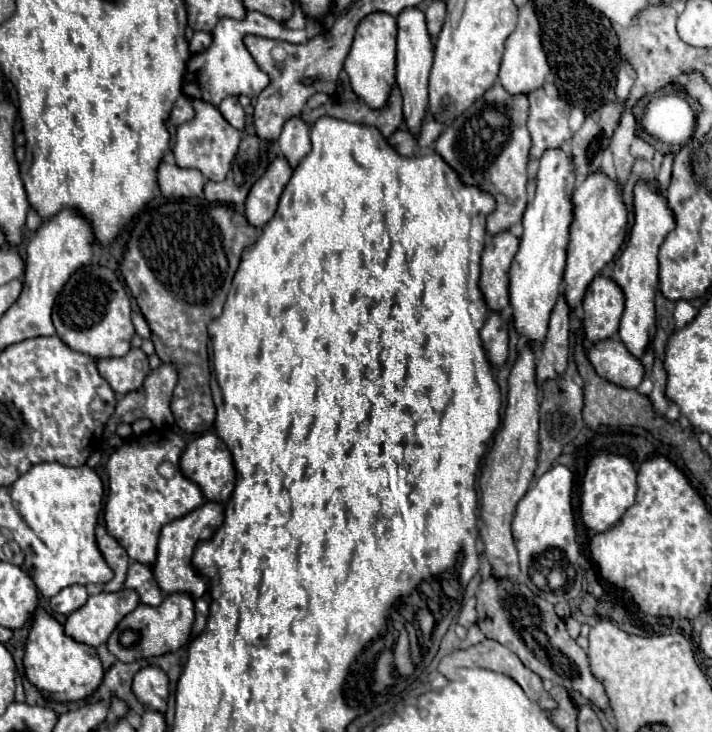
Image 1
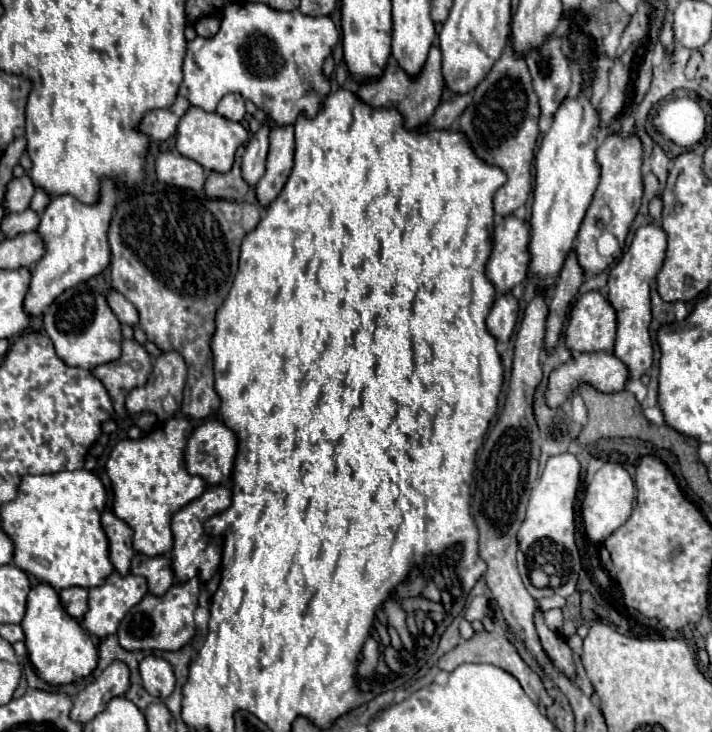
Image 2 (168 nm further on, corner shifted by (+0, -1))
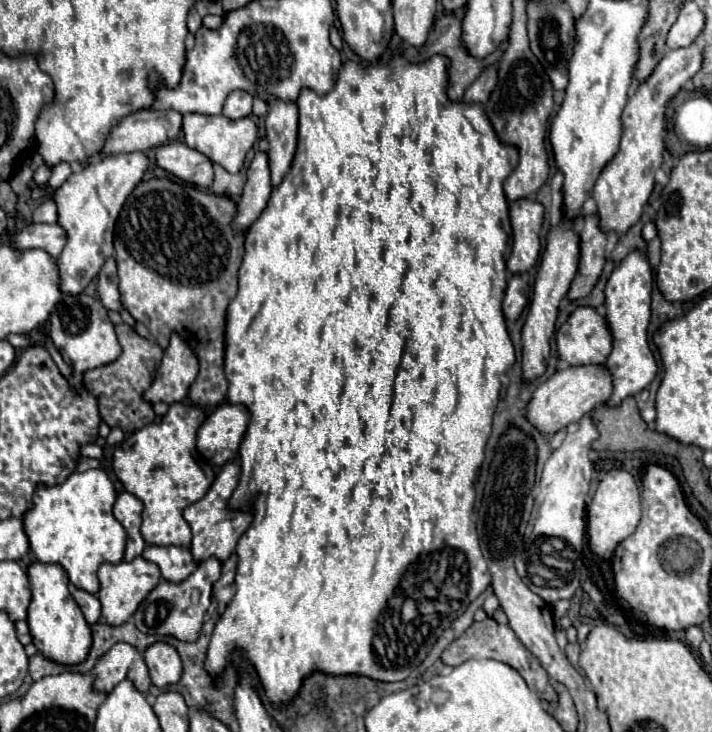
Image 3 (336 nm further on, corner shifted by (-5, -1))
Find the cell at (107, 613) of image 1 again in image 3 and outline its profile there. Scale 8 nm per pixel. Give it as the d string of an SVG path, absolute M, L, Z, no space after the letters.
M137 556L131 562L121 560L119 564L103 562L99 568L99 582L101 582L99 602L103 606L105 622L111 626L119 626L119 624L127 622L135 614L135 610L143 602L143 598L159 584L159 580L161 580L159 566L153 562L147 562L143 556Z

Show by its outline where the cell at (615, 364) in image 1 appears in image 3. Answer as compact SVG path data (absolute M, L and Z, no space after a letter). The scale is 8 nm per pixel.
M589 364L589 366L569 366L565 370L555 372L549 380L539 384L527 404L525 418L545 436L551 436L559 432L561 428L569 426L571 422L577 422L583 414L599 408L601 404L607 402L611 396L613 384L611 384L611 374L609 370L601 364Z

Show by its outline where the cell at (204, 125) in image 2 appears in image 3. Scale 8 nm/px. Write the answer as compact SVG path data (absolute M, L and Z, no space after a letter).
M185 114L183 116L183 134L189 148L199 150L211 162L221 164L227 172L239 172L245 162L245 154L257 142L257 126L251 118L231 120L223 114L219 116L203 116L203 114Z

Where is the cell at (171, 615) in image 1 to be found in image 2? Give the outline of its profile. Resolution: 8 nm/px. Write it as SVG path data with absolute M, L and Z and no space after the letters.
M198 578L174 584L164 596L146 594L120 622L118 640L128 652L138 650L180 650L194 636L194 610L198 606Z

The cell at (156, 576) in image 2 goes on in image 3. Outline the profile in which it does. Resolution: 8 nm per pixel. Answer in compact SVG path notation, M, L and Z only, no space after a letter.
M147 546L143 558L155 562L169 582L181 582L197 568L191 550L183 546Z

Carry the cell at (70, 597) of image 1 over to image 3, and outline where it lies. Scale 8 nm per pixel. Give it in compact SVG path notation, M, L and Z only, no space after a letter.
M69 586L69 590L71 590L75 602L79 604L79 608L81 608L81 612L83 612L85 620L87 620L89 624L95 624L95 622L101 618L101 604L99 604L97 596L95 596L95 594L89 594L89 592L85 592L85 590L79 590L79 588L75 588L75 586Z

